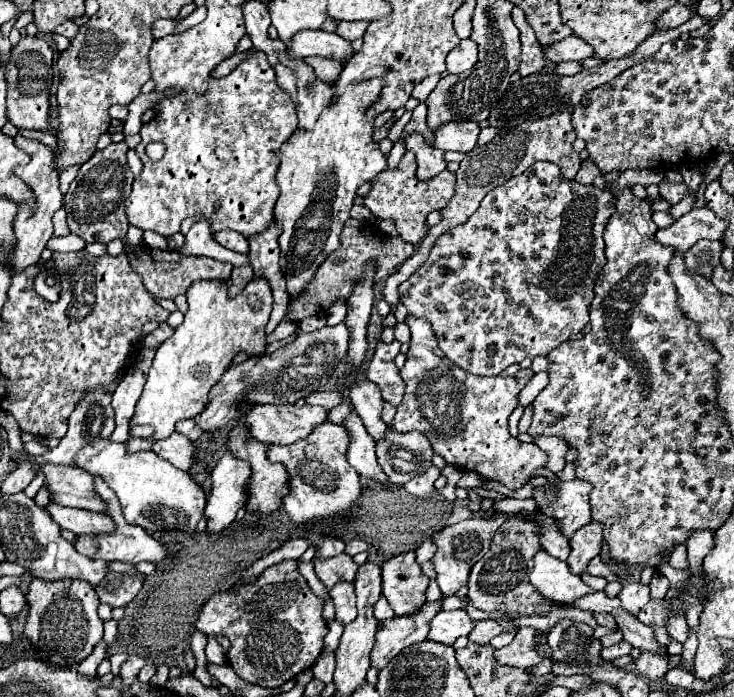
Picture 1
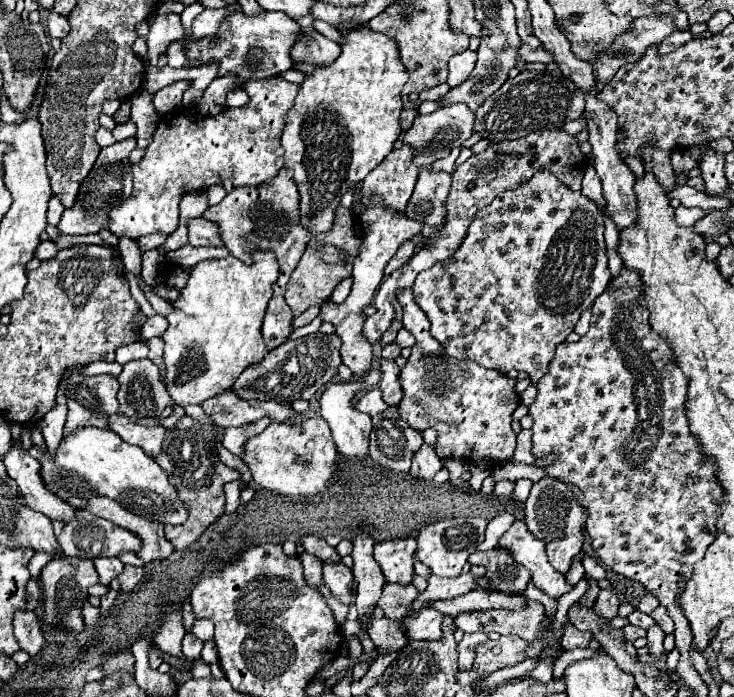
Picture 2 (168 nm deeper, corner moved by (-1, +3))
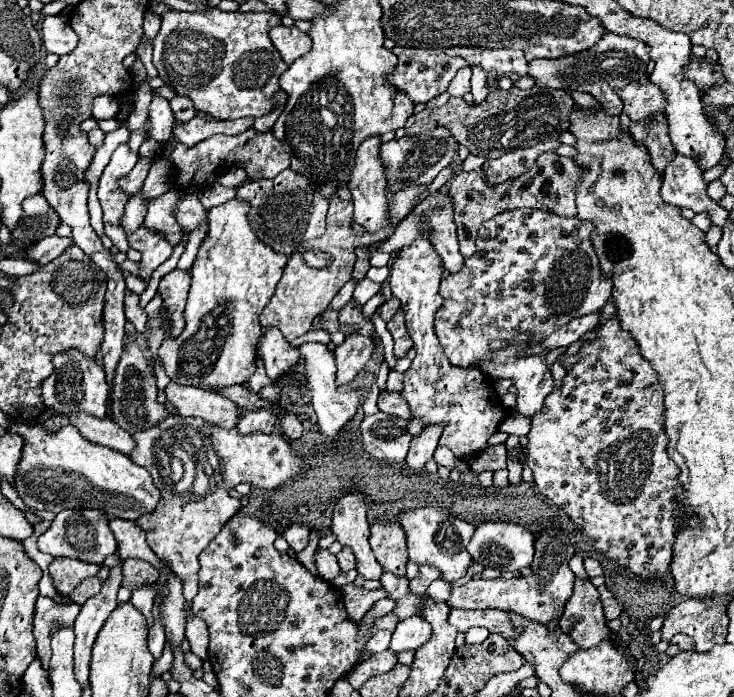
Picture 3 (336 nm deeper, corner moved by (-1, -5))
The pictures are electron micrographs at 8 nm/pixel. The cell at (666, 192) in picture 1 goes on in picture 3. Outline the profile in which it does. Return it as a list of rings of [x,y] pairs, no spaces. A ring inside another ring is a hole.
[[[660,120],[660,124],[656,122],[656,126],[640,126],[638,122],[632,122],[630,136],[634,138],[634,142],[644,144],[648,148],[650,158],[652,158],[652,164],[656,166],[656,172],[658,174],[662,174],[664,168],[676,156],[676,150],[672,150],[668,126],[666,126],[664,120]]]

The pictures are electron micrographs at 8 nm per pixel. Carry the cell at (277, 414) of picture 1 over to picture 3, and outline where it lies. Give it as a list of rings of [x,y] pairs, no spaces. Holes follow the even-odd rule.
[[[170,382],[166,386],[166,398],[182,416],[200,416],[206,422],[212,422],[226,430],[236,428],[242,418],[240,408],[230,398],[210,390],[200,390],[196,386]]]

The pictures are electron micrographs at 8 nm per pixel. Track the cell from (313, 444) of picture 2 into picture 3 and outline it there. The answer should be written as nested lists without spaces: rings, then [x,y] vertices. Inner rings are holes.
[[[170,416],[160,426],[154,426],[150,430],[142,430],[140,434],[134,434],[136,450],[130,454],[130,458],[144,466],[152,478],[156,488],[162,492],[164,502],[156,508],[152,514],[144,514],[136,520],[138,526],[146,530],[146,538],[154,554],[170,564],[174,574],[182,578],[184,584],[184,598],[190,602],[196,596],[198,586],[198,556],[208,548],[208,544],[214,540],[214,536],[222,530],[222,526],[228,522],[224,520],[224,492],[230,492],[238,482],[250,482],[256,488],[262,490],[274,490],[284,486],[290,478],[300,474],[306,468],[306,456],[300,452],[300,448],[294,448],[286,438],[274,436],[274,434],[248,434],[240,436],[236,428],[224,430],[210,422],[204,422],[202,418],[184,418],[184,416]]]

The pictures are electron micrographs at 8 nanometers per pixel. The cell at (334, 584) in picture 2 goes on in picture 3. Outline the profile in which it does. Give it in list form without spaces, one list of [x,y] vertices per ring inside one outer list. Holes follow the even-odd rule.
[[[320,550],[316,552],[316,566],[318,566],[318,576],[324,578],[326,582],[334,580],[340,574],[336,556],[332,556],[328,550]]]

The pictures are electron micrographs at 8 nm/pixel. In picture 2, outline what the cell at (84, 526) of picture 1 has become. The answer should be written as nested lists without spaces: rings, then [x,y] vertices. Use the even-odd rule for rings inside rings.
[[[12,438],[12,448],[4,456],[4,464],[8,476],[18,484],[26,504],[32,506],[32,510],[60,522],[68,522],[74,518],[74,508],[48,492],[40,478],[40,464],[36,464],[36,460],[28,454],[28,450],[22,448],[16,438]]]

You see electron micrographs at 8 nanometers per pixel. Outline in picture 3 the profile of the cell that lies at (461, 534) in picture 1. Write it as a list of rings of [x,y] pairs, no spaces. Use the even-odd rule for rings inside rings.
[[[428,508],[414,510],[408,514],[402,514],[400,522],[406,532],[410,562],[418,566],[428,564],[428,566],[438,568],[442,574],[440,578],[446,582],[456,582],[468,572],[468,566],[472,564],[472,556],[468,554],[466,548],[470,544],[470,538],[474,536],[474,526],[470,522],[450,516],[448,510],[444,508],[440,508],[440,512],[428,512]]]

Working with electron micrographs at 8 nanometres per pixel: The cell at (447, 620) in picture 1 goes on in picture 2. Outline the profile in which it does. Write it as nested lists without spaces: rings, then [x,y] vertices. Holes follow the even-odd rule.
[[[420,608],[404,620],[402,630],[406,632],[408,640],[436,640],[442,638],[442,620],[444,616],[440,616],[438,610]]]

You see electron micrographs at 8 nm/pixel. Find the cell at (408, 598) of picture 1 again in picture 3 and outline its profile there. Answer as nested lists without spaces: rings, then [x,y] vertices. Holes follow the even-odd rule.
[[[380,520],[378,524],[370,526],[370,546],[378,560],[378,564],[396,576],[406,574],[406,562],[408,562],[408,546],[406,546],[406,534],[398,526],[398,522]]]

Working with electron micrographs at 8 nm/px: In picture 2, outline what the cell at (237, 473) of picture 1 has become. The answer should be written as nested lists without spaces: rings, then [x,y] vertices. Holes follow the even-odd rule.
[[[262,418],[262,422],[250,422],[248,426],[236,426],[236,428],[226,428],[224,432],[224,438],[222,438],[222,446],[228,448],[234,456],[240,456],[242,454],[242,446],[258,436],[272,420],[270,418]]]

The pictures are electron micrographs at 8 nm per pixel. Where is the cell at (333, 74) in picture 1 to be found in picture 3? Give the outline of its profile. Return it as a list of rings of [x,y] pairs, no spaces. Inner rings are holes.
[[[276,26],[270,30],[270,38],[276,46],[276,50],[280,52],[280,56],[284,58],[284,62],[290,66],[296,58],[308,54],[310,46],[312,46],[312,38],[300,30],[296,30],[296,26],[288,28],[288,26]]]

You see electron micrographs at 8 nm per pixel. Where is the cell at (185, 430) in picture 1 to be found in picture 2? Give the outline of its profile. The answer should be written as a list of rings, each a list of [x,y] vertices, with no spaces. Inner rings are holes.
[[[142,358],[142,360],[132,360],[128,364],[124,364],[122,372],[116,376],[116,380],[120,382],[120,390],[118,390],[118,402],[120,402],[120,410],[118,414],[130,418],[136,424],[142,426],[164,426],[164,428],[172,428],[172,424],[176,424],[186,412],[182,406],[172,406],[172,398],[168,398],[166,386],[162,384],[160,376],[158,376],[158,368],[152,360]],[[172,406],[172,414],[168,418],[160,418],[160,414],[164,412],[164,408]]]

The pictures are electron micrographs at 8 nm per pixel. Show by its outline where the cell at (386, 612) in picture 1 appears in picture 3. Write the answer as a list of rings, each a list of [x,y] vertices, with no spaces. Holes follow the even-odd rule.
[[[388,630],[378,631],[365,645],[363,651],[364,659],[368,659],[374,654],[380,653],[389,648],[392,632]]]

